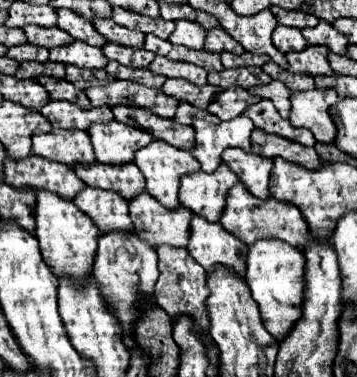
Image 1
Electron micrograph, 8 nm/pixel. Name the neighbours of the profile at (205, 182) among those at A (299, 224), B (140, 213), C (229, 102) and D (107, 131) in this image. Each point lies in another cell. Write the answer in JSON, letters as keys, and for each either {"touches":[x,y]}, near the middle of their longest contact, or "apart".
{"A":{"touches":[226,198]},"B":{"touches":[186,207]},"C":"apart","D":"apart"}

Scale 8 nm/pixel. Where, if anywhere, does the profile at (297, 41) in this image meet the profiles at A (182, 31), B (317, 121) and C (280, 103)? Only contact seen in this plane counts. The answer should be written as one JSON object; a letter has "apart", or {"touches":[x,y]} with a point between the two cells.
{"A":"apart","B":"apart","C":"apart"}

